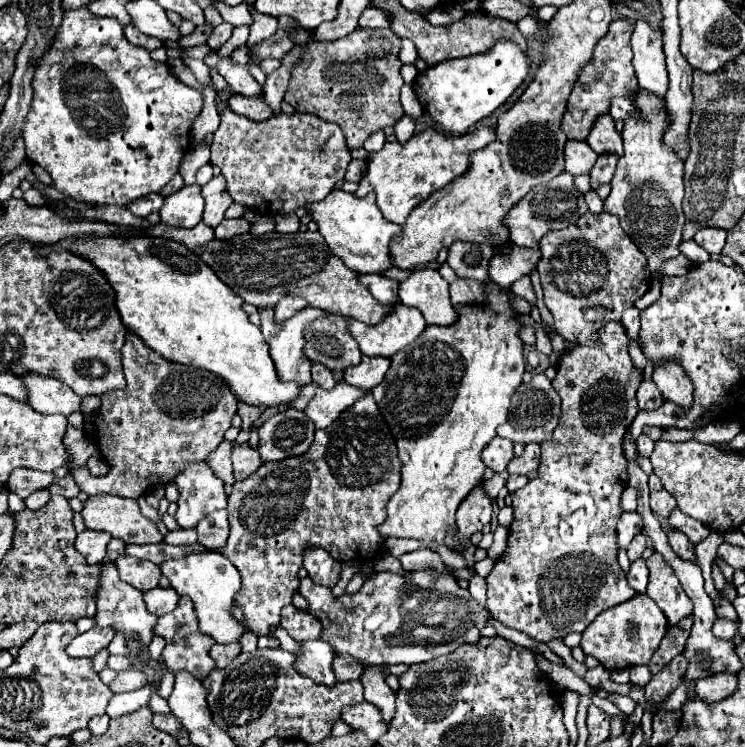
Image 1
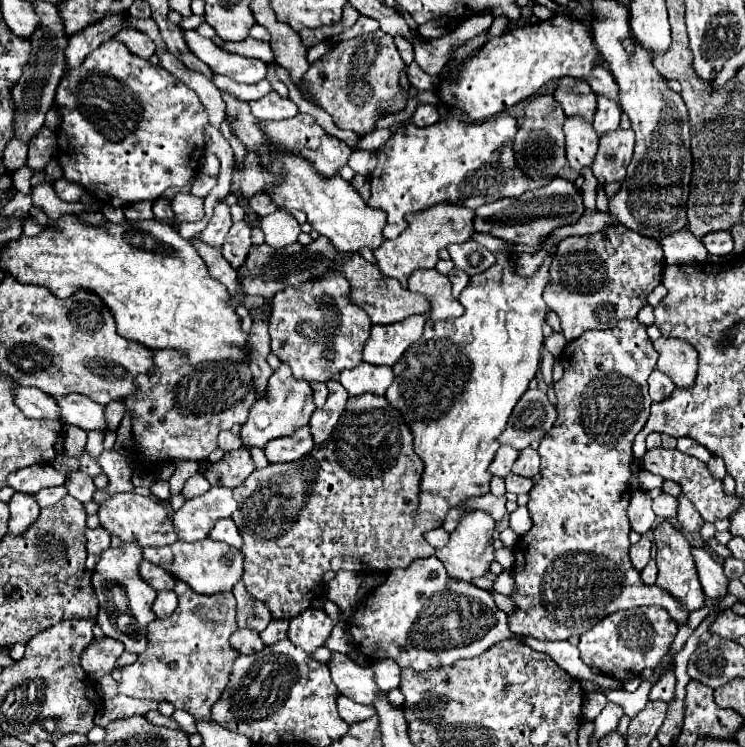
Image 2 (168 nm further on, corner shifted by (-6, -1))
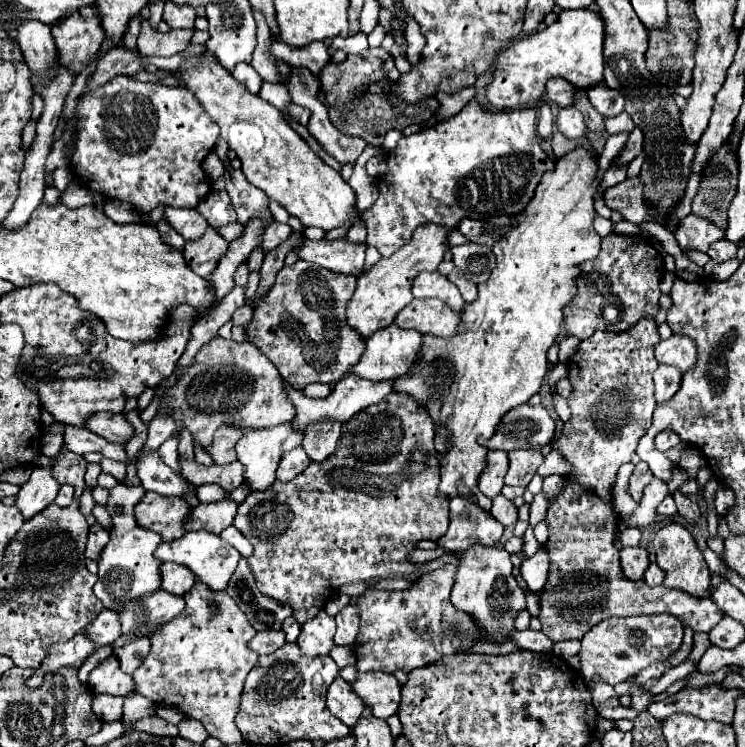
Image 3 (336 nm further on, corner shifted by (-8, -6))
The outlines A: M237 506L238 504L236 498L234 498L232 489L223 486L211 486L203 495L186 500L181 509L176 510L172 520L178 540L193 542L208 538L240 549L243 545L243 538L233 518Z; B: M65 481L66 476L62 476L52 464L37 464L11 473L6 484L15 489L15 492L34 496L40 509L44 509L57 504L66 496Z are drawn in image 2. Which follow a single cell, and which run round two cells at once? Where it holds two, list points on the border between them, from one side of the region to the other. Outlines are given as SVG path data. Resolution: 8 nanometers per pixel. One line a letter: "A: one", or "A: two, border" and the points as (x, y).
A: two, border (232, 517), (220, 518), (208, 530), (208, 537)
B: two, border (63, 486), (43, 487), (34, 496)

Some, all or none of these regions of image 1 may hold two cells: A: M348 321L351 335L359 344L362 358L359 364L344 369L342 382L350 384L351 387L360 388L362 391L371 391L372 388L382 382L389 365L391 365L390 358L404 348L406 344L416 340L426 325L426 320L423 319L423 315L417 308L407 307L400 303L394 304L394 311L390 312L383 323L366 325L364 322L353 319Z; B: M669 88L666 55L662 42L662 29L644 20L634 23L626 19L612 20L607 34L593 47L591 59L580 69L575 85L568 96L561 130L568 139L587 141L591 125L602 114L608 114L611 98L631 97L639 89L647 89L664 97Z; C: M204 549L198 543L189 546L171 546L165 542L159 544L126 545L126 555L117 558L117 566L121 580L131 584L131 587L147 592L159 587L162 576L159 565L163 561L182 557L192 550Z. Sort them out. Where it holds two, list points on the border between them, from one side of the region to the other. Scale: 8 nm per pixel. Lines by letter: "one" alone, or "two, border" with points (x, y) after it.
A: two, border (362, 355), (378, 355), (389, 359)
B: two, border (632, 23), (629, 38), (631, 63), (635, 79), (640, 88)
C: two, border (126, 555), (149, 559), (158, 565)

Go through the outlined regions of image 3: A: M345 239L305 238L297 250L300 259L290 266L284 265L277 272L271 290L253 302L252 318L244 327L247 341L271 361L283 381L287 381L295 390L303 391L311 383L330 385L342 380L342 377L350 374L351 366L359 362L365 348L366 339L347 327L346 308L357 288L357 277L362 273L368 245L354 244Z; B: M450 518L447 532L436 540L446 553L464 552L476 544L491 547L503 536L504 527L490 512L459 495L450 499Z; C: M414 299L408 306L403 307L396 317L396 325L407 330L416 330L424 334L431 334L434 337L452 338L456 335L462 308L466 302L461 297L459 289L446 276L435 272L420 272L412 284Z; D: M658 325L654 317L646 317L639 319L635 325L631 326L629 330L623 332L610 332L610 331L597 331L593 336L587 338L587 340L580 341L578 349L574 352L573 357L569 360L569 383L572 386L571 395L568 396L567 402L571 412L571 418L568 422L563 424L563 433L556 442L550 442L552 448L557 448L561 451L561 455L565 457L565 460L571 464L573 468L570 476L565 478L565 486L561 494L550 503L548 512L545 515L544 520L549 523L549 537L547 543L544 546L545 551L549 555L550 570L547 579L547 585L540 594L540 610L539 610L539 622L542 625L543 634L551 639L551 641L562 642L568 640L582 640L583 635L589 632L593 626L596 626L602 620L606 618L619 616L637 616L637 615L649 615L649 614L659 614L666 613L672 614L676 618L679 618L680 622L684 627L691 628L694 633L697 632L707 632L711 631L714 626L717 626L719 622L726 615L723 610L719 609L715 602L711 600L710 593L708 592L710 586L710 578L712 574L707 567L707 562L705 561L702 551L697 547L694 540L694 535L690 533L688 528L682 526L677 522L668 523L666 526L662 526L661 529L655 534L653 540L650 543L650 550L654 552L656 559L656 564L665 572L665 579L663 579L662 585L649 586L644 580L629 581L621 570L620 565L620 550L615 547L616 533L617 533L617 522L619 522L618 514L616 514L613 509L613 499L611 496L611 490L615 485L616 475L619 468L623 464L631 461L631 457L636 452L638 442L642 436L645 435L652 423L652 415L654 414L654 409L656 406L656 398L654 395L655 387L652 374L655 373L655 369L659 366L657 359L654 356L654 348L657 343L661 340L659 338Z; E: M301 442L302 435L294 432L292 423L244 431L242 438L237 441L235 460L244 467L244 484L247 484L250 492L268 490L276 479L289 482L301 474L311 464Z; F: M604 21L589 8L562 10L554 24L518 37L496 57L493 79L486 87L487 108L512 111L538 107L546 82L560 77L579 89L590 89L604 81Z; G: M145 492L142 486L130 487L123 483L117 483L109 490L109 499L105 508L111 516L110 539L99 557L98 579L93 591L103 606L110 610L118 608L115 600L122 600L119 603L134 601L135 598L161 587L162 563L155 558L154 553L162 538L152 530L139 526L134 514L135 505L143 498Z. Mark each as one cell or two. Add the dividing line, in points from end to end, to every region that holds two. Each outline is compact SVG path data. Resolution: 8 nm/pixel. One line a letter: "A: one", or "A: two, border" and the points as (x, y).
A: two, border (300, 259), (320, 265), (333, 272), (351, 274), (356, 277)
B: one
C: two, border (414, 299), (437, 297), (453, 309), (461, 311)
D: two, border (662, 585), (682, 589), (695, 596), (709, 597)
E: two, border (300, 445), (287, 450), (280, 457), (275, 471), (276, 478)
F: one
G: one

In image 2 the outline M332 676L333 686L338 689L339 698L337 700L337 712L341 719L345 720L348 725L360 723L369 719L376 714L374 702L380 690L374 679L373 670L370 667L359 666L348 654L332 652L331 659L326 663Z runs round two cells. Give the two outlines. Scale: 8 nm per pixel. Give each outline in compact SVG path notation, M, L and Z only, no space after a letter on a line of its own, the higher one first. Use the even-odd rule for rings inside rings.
M332 652L331 659L326 663L332 676L333 686L338 689L340 695L349 697L349 700L359 702L361 704L374 704L376 696L380 690L374 679L373 670L370 667L359 666L348 654Z
M339 695L337 700L337 712L341 716L341 719L345 720L348 725L353 723L360 723L369 719L376 714L374 704L361 704L353 700L349 700L349 697Z

